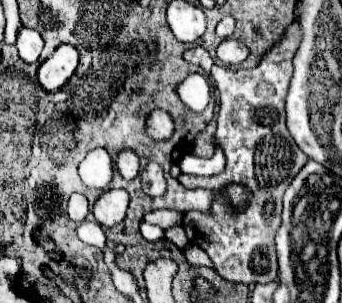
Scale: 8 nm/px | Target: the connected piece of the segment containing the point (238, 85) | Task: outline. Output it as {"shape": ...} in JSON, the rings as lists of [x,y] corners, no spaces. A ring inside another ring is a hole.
{"shape":[[[298,18],[288,26],[282,40],[274,44],[256,68],[232,70],[212,66],[212,80],[220,92],[220,112],[216,142],[224,150],[226,170],[218,176],[188,176],[180,174],[178,182],[186,188],[208,188],[220,192],[226,184],[244,184],[252,190],[246,210],[236,212],[224,198],[216,198],[210,214],[190,210],[184,214],[184,230],[190,244],[202,248],[214,262],[216,272],[228,282],[260,284],[278,278],[278,258],[274,250],[274,236],[280,228],[282,196],[294,176],[308,162],[308,156],[292,142],[286,128],[286,94],[292,78],[292,58],[300,46]]]}

